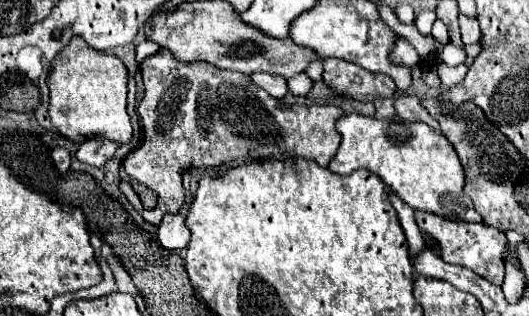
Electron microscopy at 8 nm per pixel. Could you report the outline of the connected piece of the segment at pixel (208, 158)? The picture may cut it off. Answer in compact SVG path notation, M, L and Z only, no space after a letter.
M158 49L154 55L146 57L140 65L140 73L144 79L144 99L138 105L138 115L144 127L144 139L138 149L134 149L124 159L124 171L128 179L134 179L158 195L158 205L154 209L146 209L132 189L130 183L120 183L122 193L136 207L136 211L152 225L160 225L164 213L178 213L184 205L184 187L180 171L186 167L216 167L220 163L252 157L252 159L314 159L318 165L328 167L332 157L340 147L340 133L336 129L336 121L344 115L344 111L336 105L286 105L254 85L254 81L238 71L224 71L208 65L206 61L182 63L168 49Z

